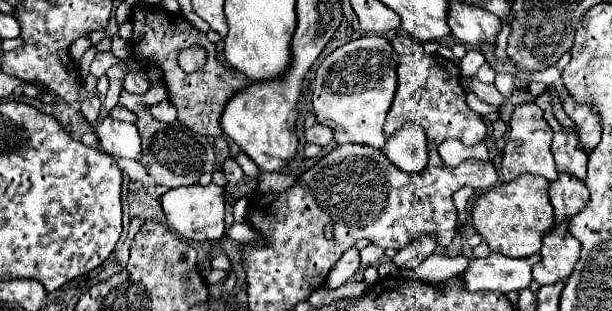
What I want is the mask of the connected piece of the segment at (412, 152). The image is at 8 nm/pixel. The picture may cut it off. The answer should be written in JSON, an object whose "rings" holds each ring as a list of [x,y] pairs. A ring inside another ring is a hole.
{"rings":[[[405,121],[405,125],[387,139],[383,151],[401,171],[423,171],[427,165],[427,137],[423,127],[413,121]]]}

